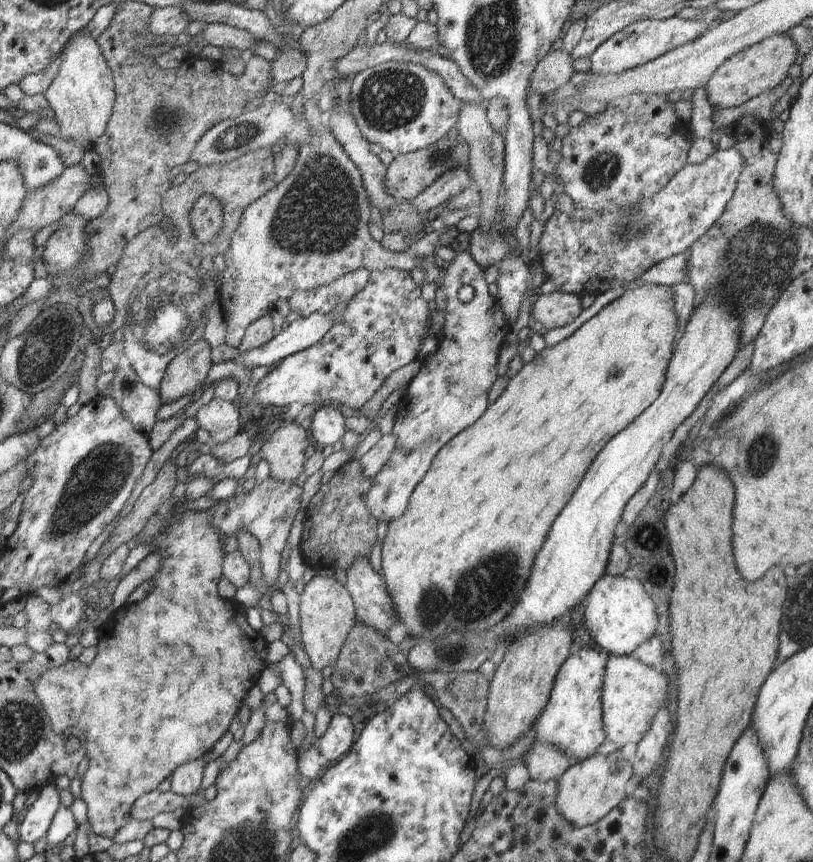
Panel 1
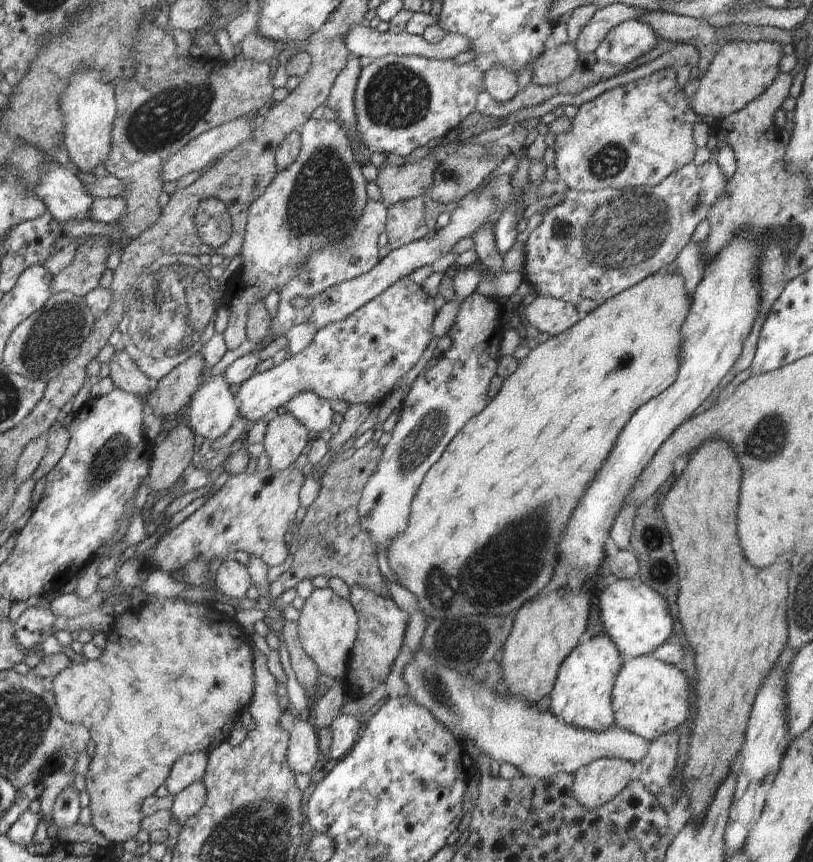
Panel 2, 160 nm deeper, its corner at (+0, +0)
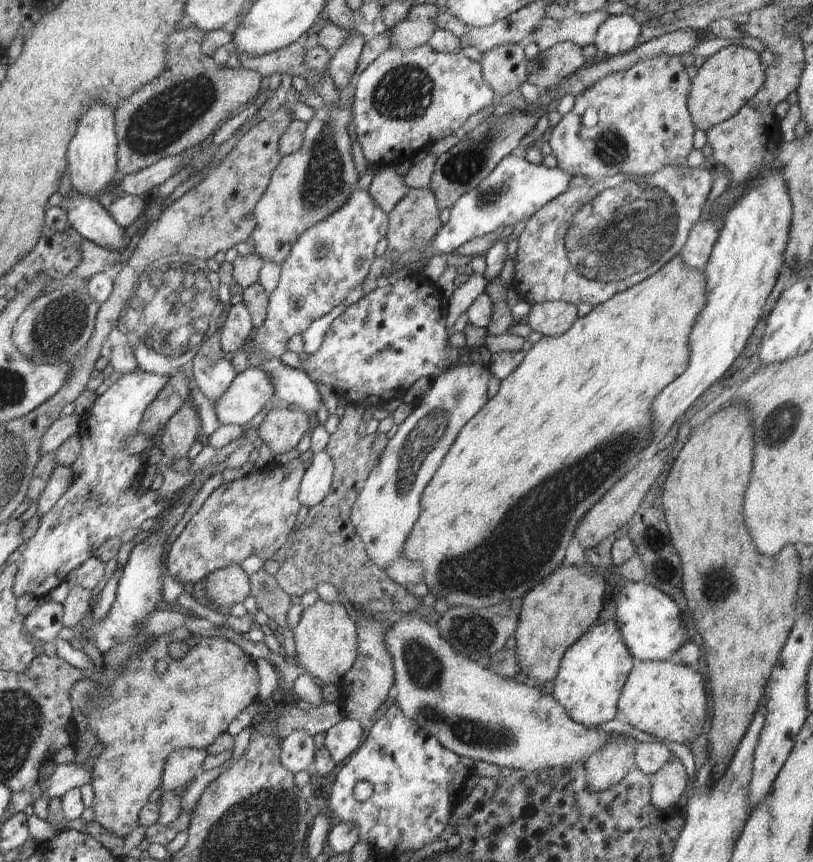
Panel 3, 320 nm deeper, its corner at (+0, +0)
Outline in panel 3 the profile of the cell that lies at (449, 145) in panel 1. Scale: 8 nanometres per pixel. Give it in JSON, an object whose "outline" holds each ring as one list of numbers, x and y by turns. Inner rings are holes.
{"outline":[[396,166,378,167,378,174,373,174,369,185,368,194,370,198,388,214,410,190,403,180,403,176,396,173]]}

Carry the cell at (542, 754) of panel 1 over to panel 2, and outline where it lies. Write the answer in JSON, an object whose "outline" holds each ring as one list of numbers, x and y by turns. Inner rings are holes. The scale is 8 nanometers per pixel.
{"outline":[[419,649,412,661,404,666,403,680,406,684,403,694,427,708,447,731,456,738,474,740,474,744,481,750,480,754,487,754,491,760,497,760,499,763,508,762,522,775,548,779,553,774,574,774,588,763,606,757,626,759,635,764,645,758,649,748,649,742,645,738,616,724,600,732,583,729,561,721,549,709,540,711,524,697,495,693,497,690,483,687,471,677,470,673,460,674,449,669,444,663,436,662,426,649]]}

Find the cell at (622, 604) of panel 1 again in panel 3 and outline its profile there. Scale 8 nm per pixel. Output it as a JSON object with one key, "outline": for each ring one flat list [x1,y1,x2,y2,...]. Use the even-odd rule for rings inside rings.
{"outline":[[626,582,616,598,615,621,622,633,625,645,632,656,641,661,666,661,667,658,686,642,686,632,680,620,680,608,672,598,652,588,646,582]]}

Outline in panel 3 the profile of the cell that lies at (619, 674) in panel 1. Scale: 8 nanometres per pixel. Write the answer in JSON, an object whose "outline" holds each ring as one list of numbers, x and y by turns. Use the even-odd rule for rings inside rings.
{"outline":[[634,658,633,669,624,683,620,695,619,717,642,730,670,742,690,746,706,724,707,707,710,703,702,678,686,666,676,666,666,661,641,661]]}

